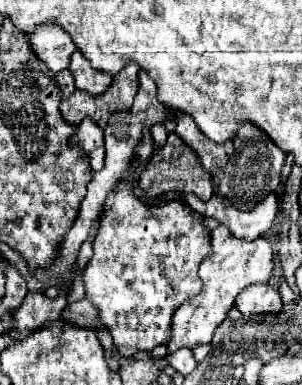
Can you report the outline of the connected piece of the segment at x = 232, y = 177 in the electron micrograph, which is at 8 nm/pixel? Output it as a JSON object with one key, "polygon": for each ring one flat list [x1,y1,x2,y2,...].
{"polygon":[[250,123,238,129,234,149,236,151,230,157,224,173,216,173,214,189,220,191,224,197,228,197,230,203,234,203,238,209,250,209,262,197,274,193,280,187,280,169,284,165,286,155,274,143,270,143,270,139,260,129,256,129]]}

